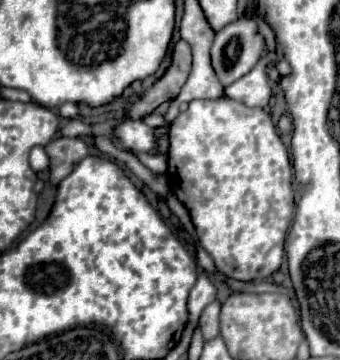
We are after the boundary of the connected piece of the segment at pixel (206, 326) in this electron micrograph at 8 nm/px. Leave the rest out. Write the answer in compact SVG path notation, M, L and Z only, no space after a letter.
M214 300L212 304L208 304L200 316L200 328L202 328L202 334L204 334L204 340L212 340L220 334L218 330L218 314L220 314L220 302Z

